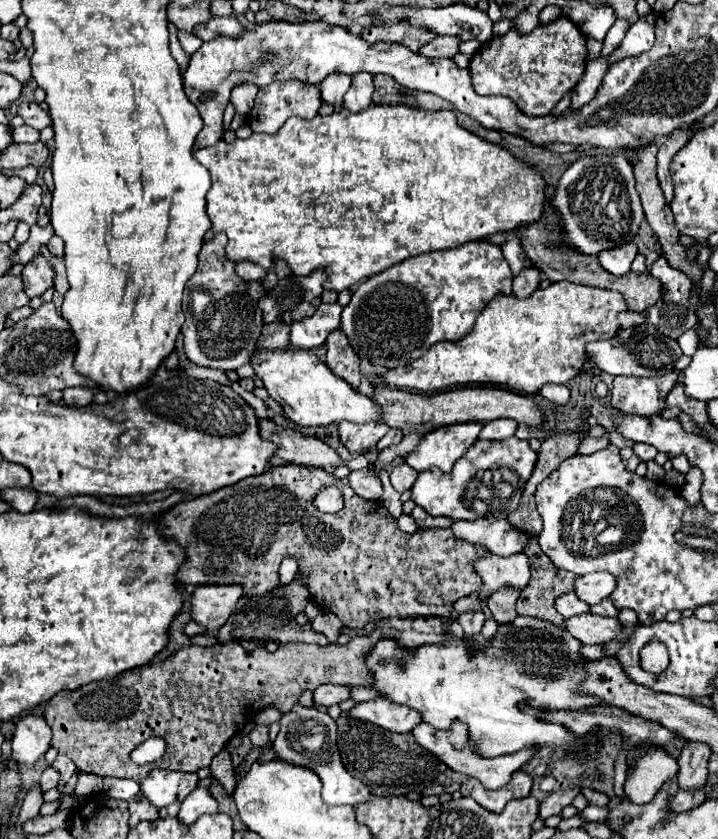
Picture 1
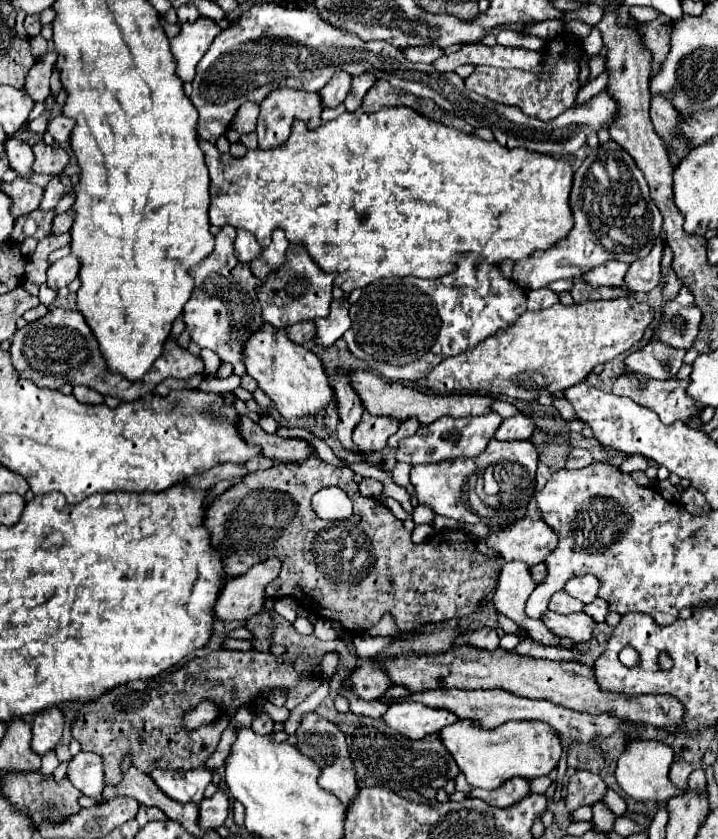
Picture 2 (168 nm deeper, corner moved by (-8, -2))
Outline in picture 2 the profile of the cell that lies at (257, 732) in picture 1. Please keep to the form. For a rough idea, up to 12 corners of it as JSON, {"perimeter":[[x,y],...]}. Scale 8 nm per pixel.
{"perimeter":[[265,712],[253,716],[251,728],[257,734],[271,734],[273,720]]}

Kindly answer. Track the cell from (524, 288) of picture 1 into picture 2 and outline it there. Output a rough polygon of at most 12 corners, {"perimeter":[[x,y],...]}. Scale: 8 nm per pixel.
{"perimeter":[[549,288],[531,290],[527,294],[529,310],[543,310],[559,302]]}

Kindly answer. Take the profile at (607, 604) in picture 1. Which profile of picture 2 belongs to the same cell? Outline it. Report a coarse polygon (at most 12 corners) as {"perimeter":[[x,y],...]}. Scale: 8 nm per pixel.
{"perimeter":[[601,598],[585,604],[583,612],[595,622],[603,622],[607,606]]}

